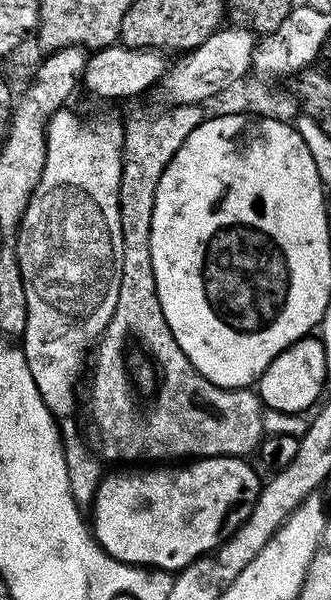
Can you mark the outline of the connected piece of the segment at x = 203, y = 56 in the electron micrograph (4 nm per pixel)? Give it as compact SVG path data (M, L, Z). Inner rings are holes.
M224 25L215 31L202 45L183 54L175 64L169 66L162 80L154 87L152 96L164 107L175 105L194 105L209 96L227 88L236 80L249 74L249 67L254 57L257 36L253 31Z

